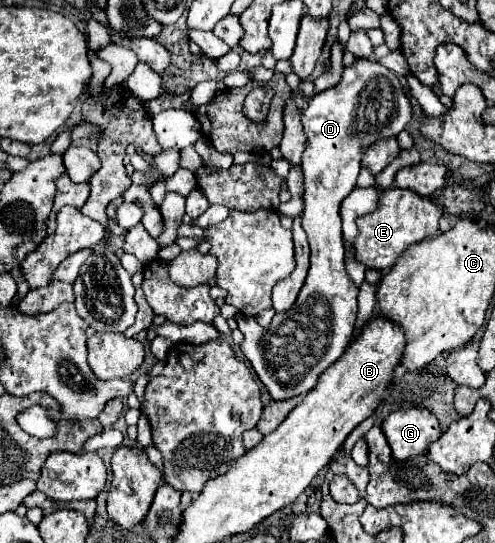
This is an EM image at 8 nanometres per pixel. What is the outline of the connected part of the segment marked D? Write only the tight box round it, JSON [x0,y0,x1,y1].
[237,59,411,401]

